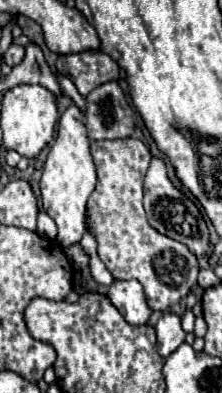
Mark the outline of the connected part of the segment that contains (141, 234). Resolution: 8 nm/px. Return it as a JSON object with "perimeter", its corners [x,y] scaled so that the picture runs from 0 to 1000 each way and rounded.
{"perimeter":[[[563,351],[563,356],[428,356],[428,361],[410,361],[410,392],[419,392],[419,407],[437,422],[437,473],[392,514],[392,529],[401,529],[401,585],[428,595],[437,621],[446,621],[446,631],[437,631],[446,656],[464,662],[482,687],[509,697],[509,707],[626,712],[653,738],[671,784],[743,794],[770,774],[833,758],[860,743],[860,733],[887,723],[896,672],[887,672],[878,646],[833,621],[716,595],[707,585],[689,585],[671,575],[662,555],[653,555],[644,453],[653,453],[662,422],[680,412],[680,387],[662,382],[662,372],[635,356]]]}

